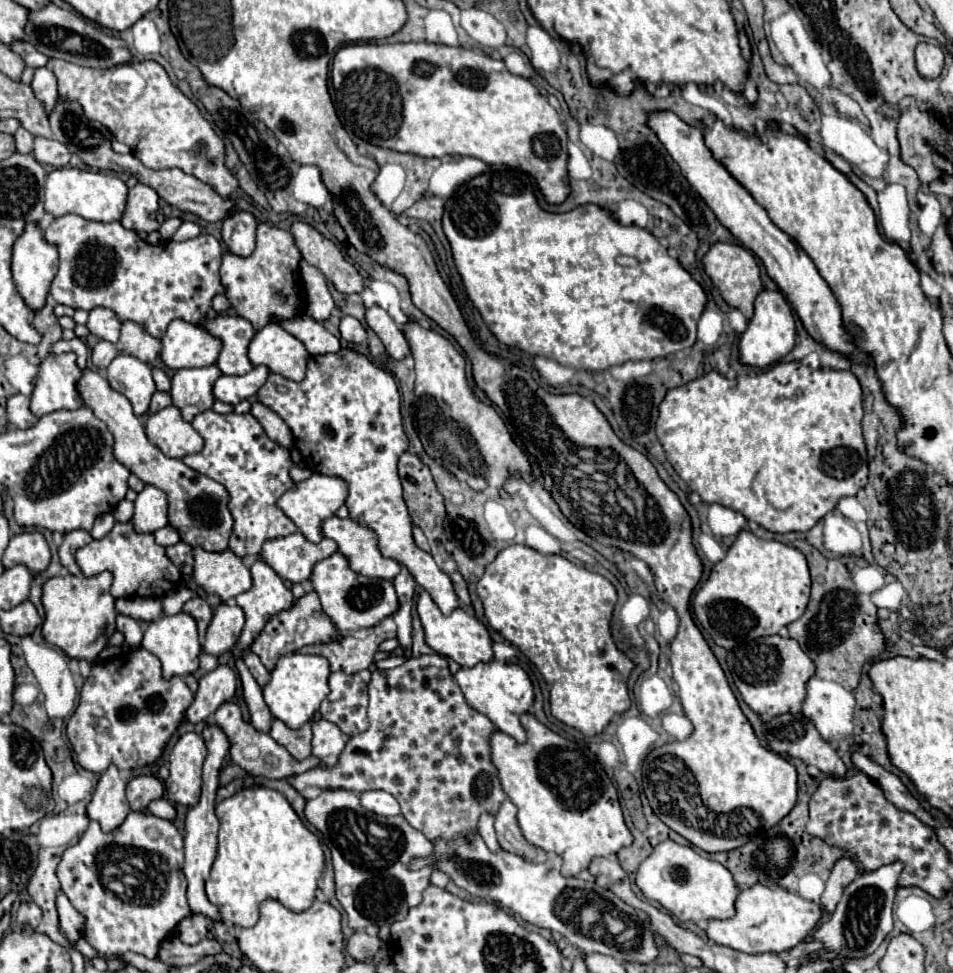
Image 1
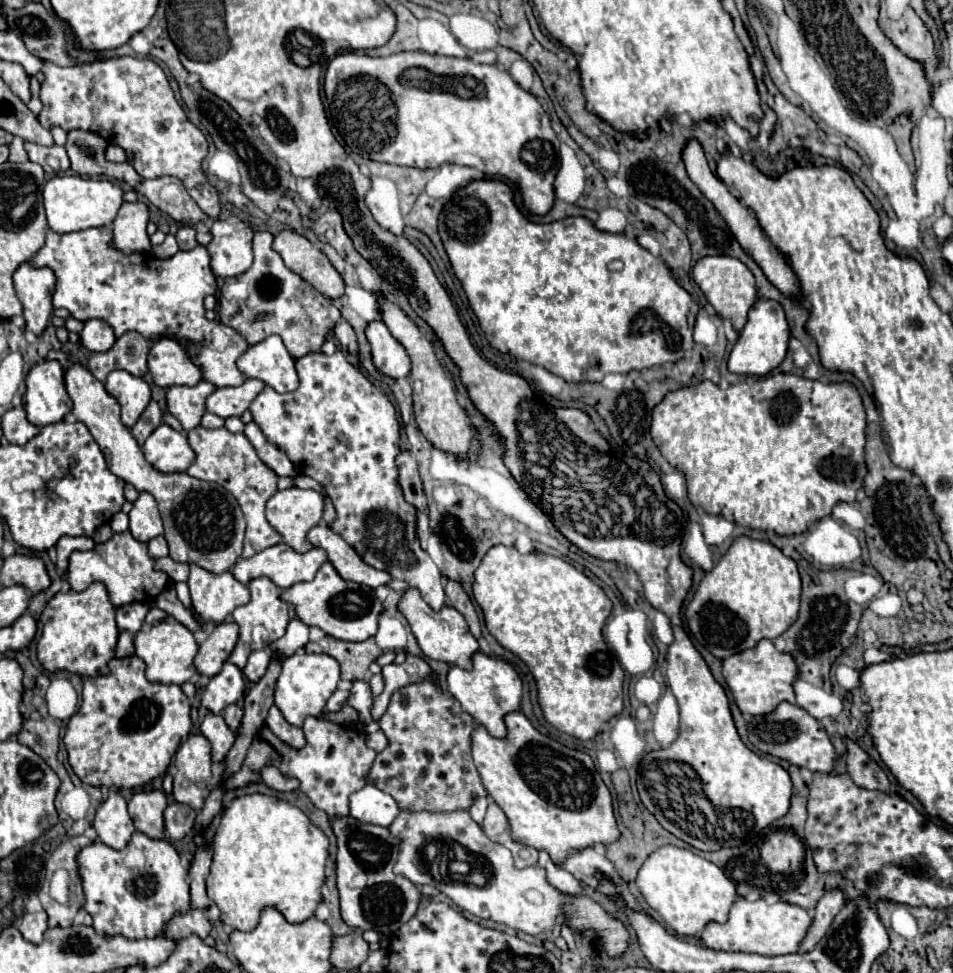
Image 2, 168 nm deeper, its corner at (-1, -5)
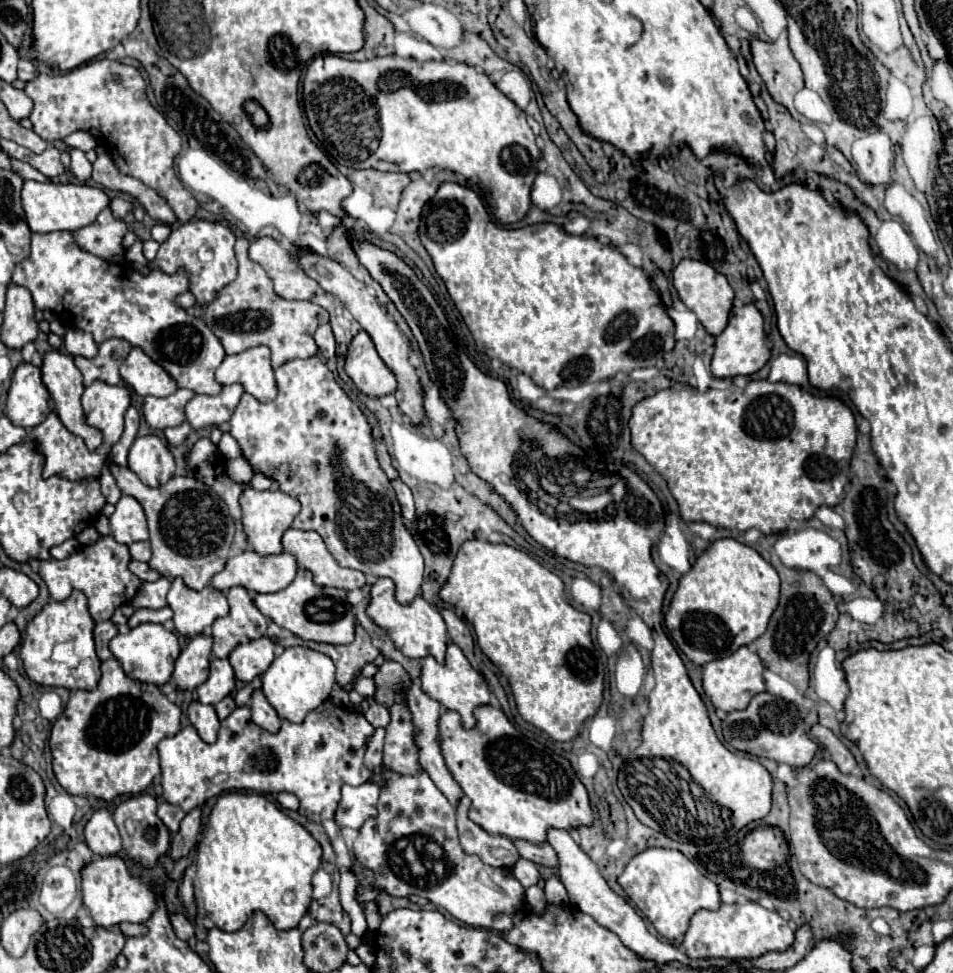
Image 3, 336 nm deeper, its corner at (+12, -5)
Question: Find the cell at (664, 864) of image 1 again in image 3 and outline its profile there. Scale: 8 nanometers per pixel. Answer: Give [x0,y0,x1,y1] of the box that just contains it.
[617,848,719,940]

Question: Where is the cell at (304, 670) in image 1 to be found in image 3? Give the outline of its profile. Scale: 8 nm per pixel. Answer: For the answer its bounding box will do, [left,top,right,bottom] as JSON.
[261,646,335,724]

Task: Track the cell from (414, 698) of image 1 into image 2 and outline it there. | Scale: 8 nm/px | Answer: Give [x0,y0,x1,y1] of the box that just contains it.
[366,682,488,810]

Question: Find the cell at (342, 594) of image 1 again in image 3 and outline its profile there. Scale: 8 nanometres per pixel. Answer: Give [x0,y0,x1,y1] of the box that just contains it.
[253,570,355,644]

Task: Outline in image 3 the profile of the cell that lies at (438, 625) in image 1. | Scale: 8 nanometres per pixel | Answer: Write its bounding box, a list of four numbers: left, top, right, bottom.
[367,578,449,662]

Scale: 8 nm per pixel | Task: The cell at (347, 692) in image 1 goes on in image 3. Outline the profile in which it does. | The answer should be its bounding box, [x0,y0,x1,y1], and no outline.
[353,728,525,932]

